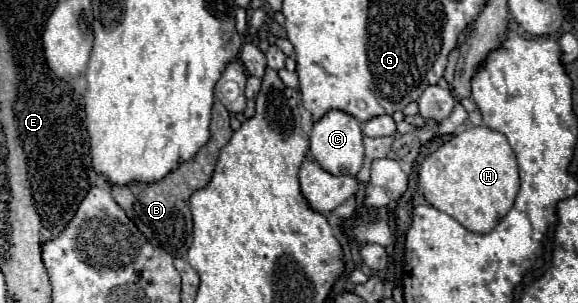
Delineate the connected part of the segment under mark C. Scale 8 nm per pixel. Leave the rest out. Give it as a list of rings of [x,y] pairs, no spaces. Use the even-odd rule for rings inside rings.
[[[328,111],[318,123],[314,123],[310,133],[310,153],[312,159],[330,175],[356,175],[364,159],[362,129],[358,119],[342,111]]]

